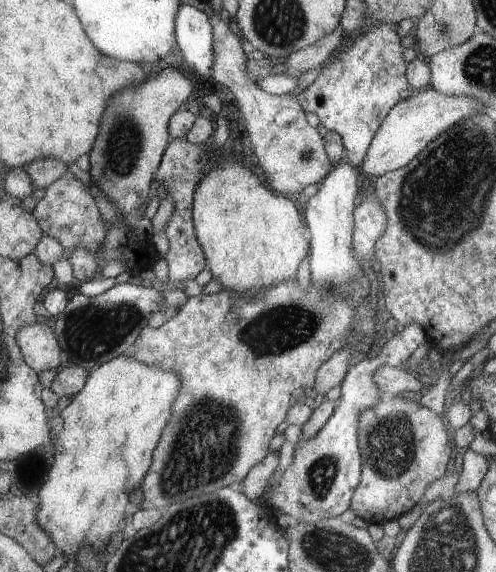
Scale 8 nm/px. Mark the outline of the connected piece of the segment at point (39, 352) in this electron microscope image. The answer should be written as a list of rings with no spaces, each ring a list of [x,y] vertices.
[[[33,322],[16,333],[24,362],[36,373],[54,370],[63,360],[55,334],[50,324]]]

